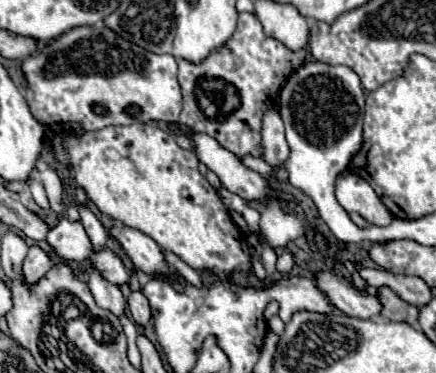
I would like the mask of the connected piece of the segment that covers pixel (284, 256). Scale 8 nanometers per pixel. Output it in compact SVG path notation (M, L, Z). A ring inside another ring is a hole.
M281 249L281 251L279 251L279 259L277 259L277 271L285 275L285 273L291 271L291 267L293 267L293 257L291 257L291 253L289 253L287 249Z

